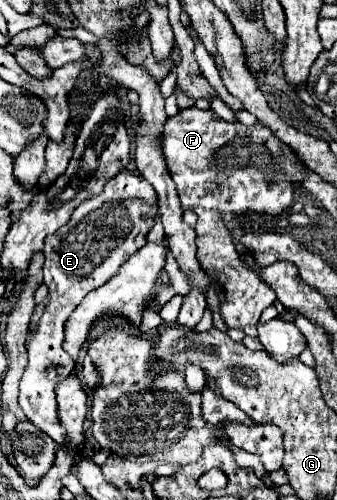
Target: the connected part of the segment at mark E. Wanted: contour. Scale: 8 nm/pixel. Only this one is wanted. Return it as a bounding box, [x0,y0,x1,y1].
[19,170,157,444]

